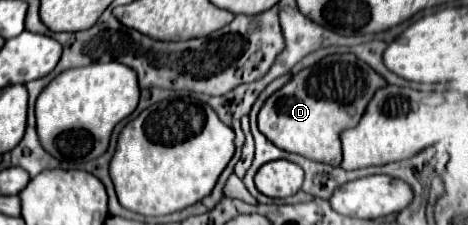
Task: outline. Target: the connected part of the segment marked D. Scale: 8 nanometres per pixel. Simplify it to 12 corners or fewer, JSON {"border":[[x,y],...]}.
{"border":[[353,53],[295,73],[259,111],[279,149],[339,165],[385,79]]}

